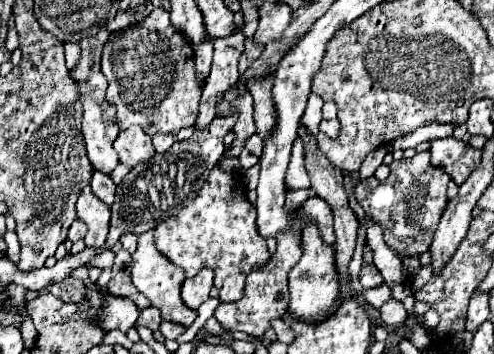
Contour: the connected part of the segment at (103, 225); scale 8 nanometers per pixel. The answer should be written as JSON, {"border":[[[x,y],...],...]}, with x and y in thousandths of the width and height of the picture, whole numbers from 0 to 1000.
{"border":[[[172,528],[156,562],[156,613],[180,647],[168,675],[172,692],[204,703],[221,653],[221,585],[200,568],[180,528]]]}

